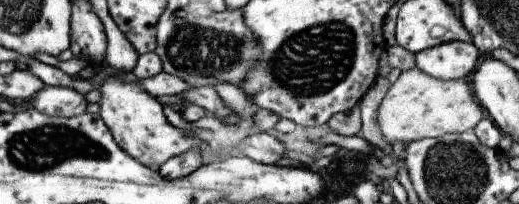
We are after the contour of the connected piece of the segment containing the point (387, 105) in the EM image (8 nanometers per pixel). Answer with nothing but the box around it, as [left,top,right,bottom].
[377,66,486,145]

